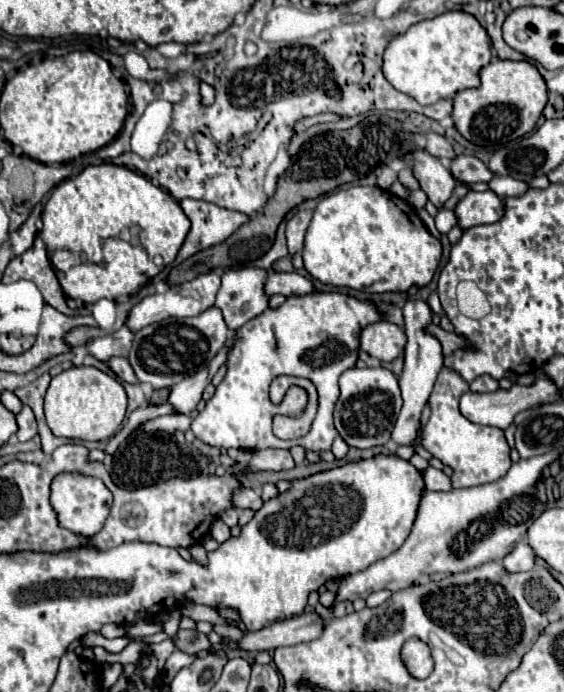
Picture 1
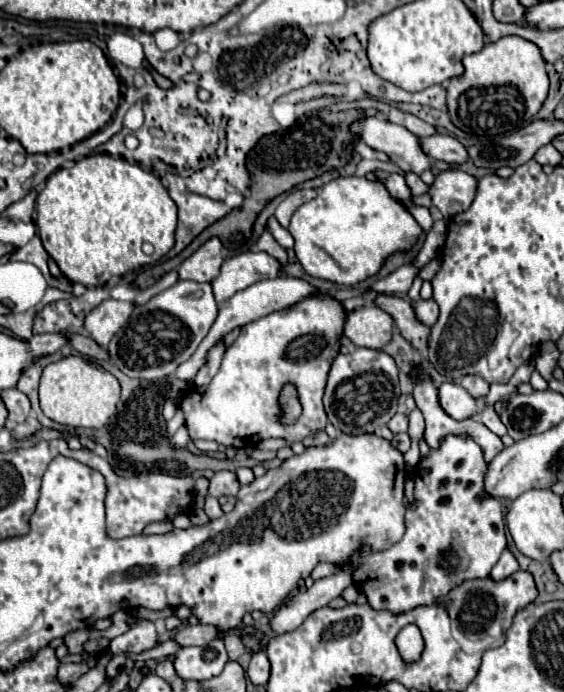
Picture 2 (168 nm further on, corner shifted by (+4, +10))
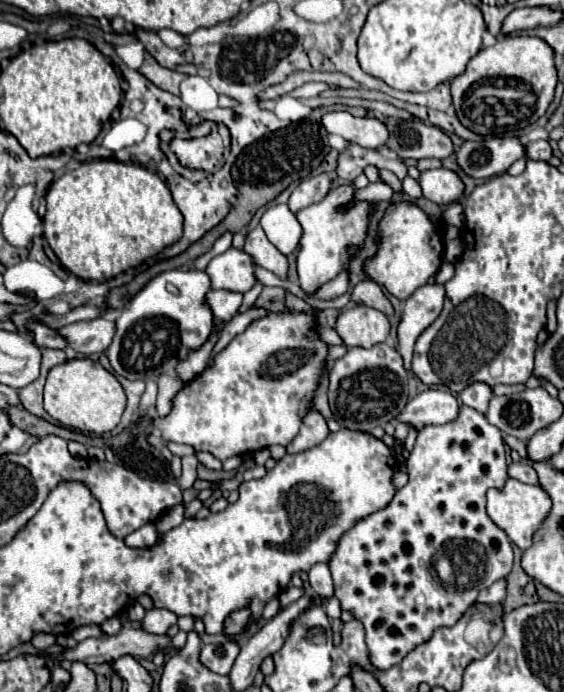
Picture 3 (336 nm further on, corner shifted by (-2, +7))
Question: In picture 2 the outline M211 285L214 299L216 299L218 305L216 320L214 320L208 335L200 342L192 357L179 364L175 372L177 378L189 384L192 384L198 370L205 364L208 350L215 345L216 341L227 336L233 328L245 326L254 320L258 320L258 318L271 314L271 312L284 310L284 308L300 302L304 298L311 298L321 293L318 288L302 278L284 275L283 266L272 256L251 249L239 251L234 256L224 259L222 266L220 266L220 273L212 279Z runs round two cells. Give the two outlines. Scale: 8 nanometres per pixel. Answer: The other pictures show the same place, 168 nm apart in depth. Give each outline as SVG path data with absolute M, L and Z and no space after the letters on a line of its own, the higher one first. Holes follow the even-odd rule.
M251 249L239 251L224 259L220 273L212 279L217 305L223 304L235 292L244 290L260 280L283 275L283 266L265 252Z
M284 274L277 278L260 280L260 282L248 286L248 288L245 288L244 290L235 292L235 294L224 301L223 304L218 305L218 314L216 315L214 324L210 327L208 335L206 335L206 338L200 342L198 349L196 349L192 357L190 357L189 360L186 360L186 362L178 365L175 376L180 380L183 380L183 382L192 384L198 370L205 364L208 350L215 345L216 341L227 336L233 328L245 326L254 320L258 320L258 318L271 314L271 312L284 310L284 308L288 308L288 306L300 302L300 300L304 300L304 298L317 296L318 293L321 293L320 290L312 286L312 284L309 284L306 280L303 280L302 278L292 278Z

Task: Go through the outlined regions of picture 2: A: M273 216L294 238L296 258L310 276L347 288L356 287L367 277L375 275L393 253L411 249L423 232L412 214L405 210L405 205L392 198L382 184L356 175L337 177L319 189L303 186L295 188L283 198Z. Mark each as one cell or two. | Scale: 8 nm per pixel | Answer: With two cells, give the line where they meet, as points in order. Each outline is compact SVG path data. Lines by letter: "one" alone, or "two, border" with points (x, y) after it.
A: two, border (318, 189), (313, 197), (295, 210), (289, 218), (287, 228)

